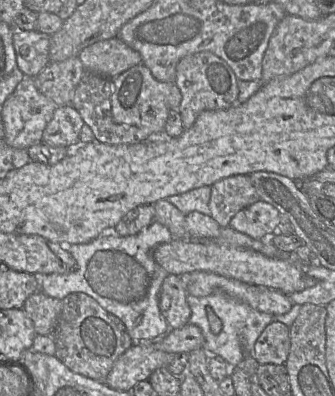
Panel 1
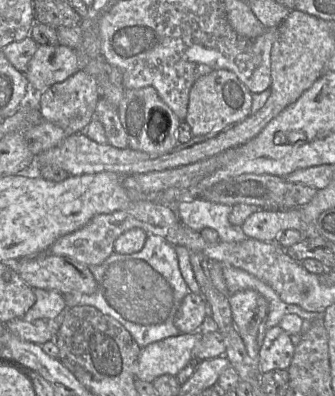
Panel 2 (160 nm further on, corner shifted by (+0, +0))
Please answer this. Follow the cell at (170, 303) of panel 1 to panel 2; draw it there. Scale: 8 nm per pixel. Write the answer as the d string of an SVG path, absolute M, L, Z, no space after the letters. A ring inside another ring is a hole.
M190 292L183 299L176 314L175 326L181 334L199 332L208 315L210 315L210 307L204 297Z

